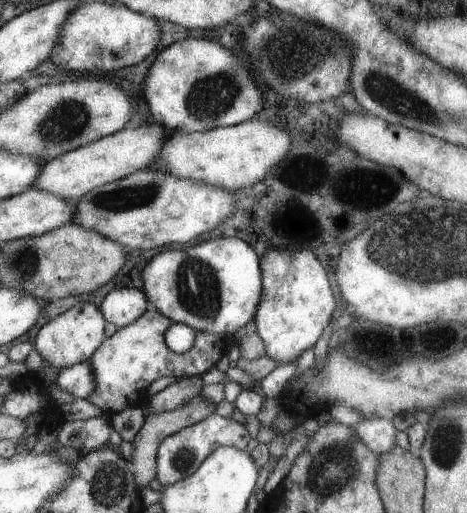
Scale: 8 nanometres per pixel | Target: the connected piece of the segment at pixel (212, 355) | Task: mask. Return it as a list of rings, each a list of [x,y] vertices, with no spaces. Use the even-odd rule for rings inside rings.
[[[149,307],[135,321],[105,337],[100,348],[89,359],[96,376],[96,392],[89,399],[102,408],[106,416],[127,407],[140,406],[148,386],[159,377],[172,376],[176,380],[201,376],[215,367],[220,358],[221,362],[225,362],[225,355],[229,354],[231,345],[230,336],[196,331],[191,348],[182,353],[174,353],[164,341],[164,332],[171,323],[165,315]]]

